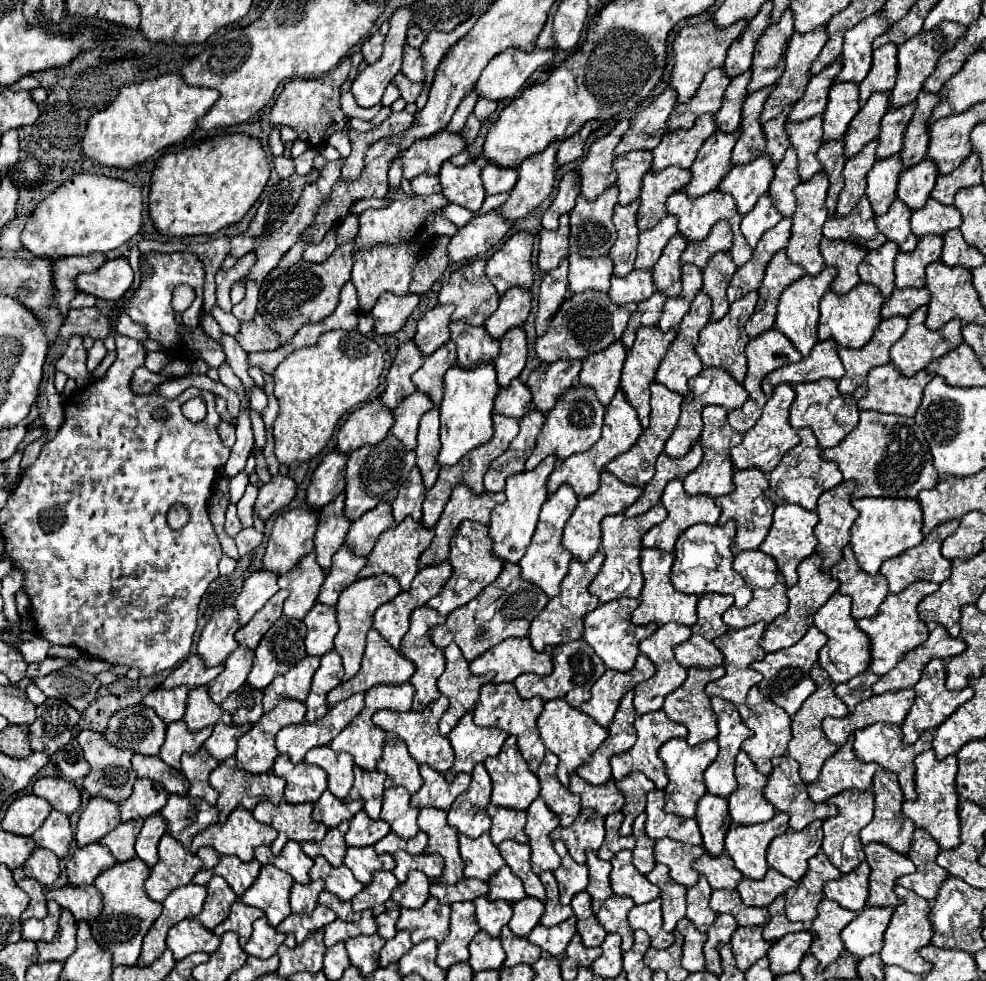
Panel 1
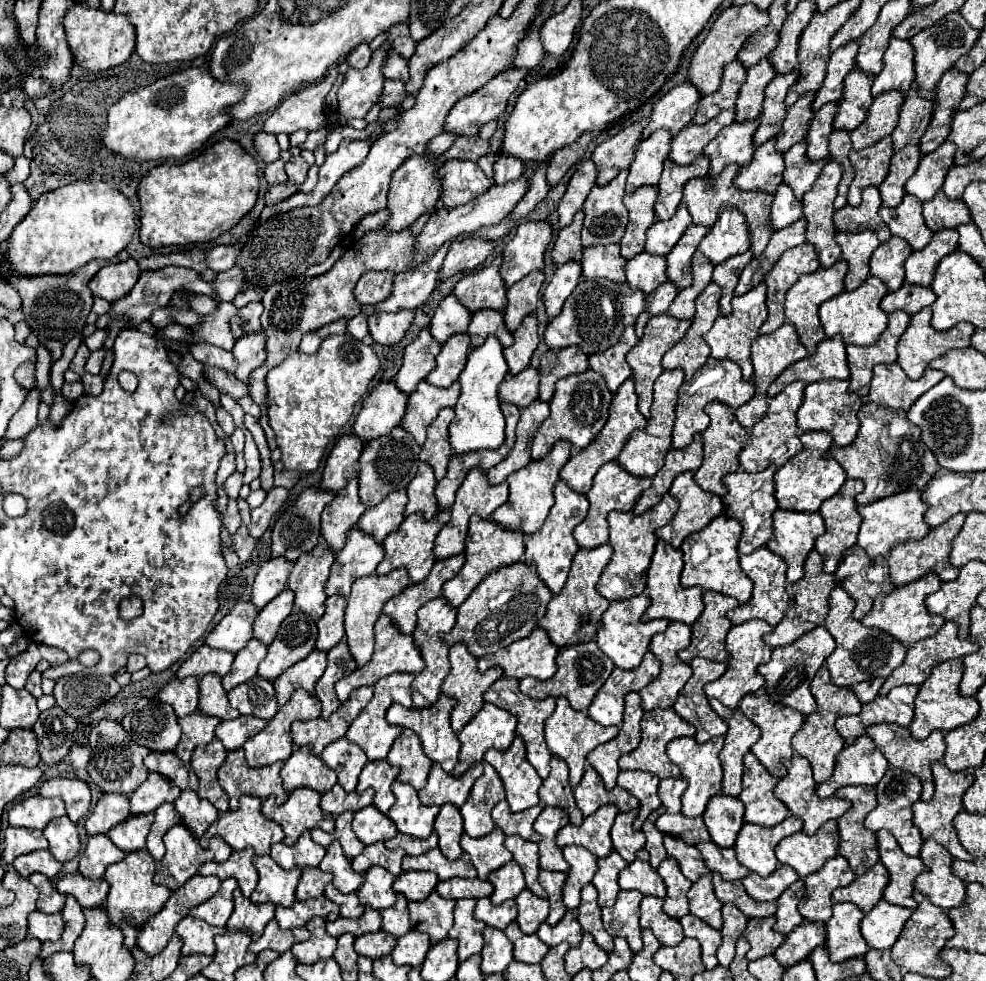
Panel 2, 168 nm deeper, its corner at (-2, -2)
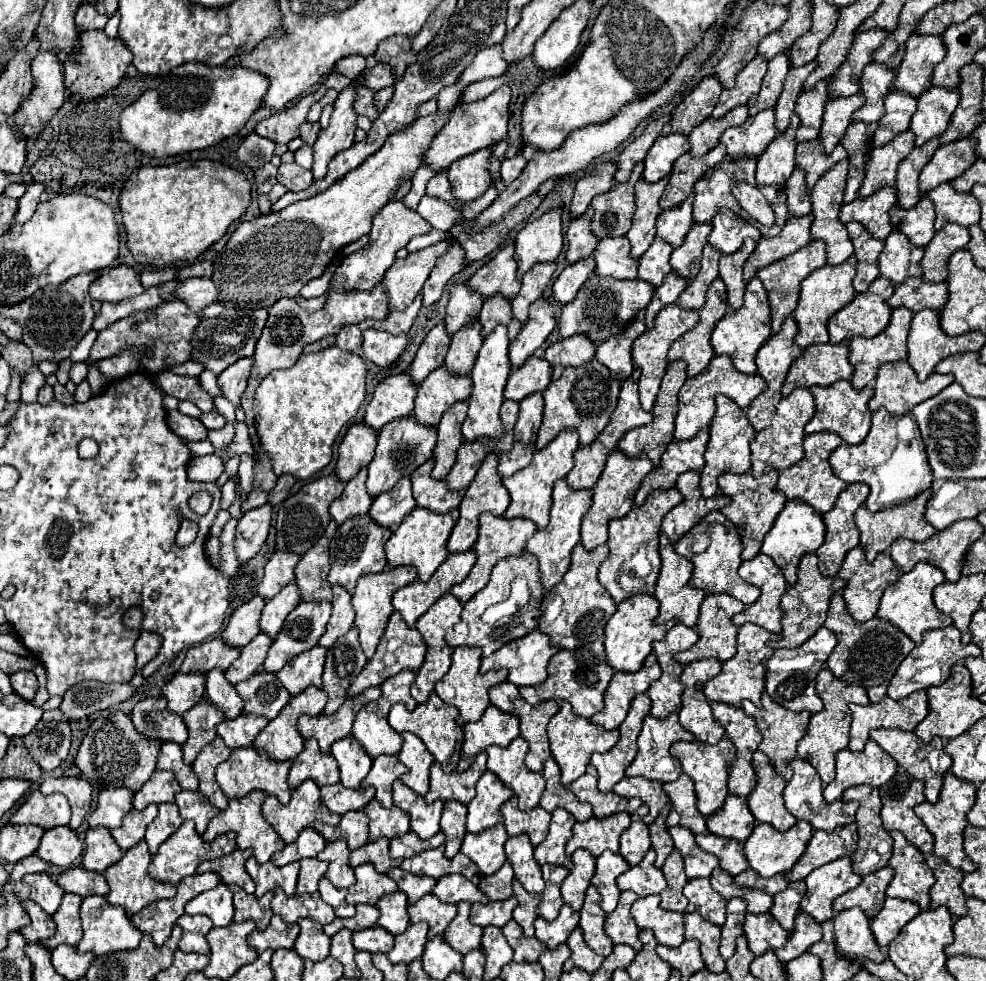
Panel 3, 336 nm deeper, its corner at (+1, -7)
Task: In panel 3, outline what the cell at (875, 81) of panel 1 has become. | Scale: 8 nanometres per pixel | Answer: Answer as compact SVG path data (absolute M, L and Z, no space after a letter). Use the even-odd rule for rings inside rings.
M914 34L906 42L906 54L902 58L902 64L896 68L894 88L916 98L924 94L928 88L932 88L932 70L938 62L942 62L944 54L946 46L942 42L942 36Z

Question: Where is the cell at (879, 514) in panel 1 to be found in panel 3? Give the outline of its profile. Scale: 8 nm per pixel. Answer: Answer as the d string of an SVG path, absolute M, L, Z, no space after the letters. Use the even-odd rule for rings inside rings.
M924 490L922 494L918 494L918 498L902 504L902 506L896 506L896 508L888 508L888 510L882 510L882 512L868 512L866 506L860 506L858 512L854 514L854 520L856 520L856 526L860 528L862 532L862 538L860 538L860 546L866 550L866 558L868 562L872 562L876 558L876 554L884 552L890 548L890 544L898 538L908 538L908 540L914 540L914 542L924 542L926 538L930 538L932 534L936 534L936 528L930 526L924 518L924 506L930 498L932 490Z

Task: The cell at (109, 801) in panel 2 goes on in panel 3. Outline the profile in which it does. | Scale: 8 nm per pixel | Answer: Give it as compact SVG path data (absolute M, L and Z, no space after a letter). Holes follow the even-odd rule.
M106 788L98 794L98 806L90 814L88 824L90 828L96 826L104 826L108 830L118 828L130 808L132 808L132 792L128 788Z

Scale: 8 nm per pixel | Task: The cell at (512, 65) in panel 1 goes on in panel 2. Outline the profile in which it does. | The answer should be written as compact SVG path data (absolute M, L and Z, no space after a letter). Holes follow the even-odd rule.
M507 69L495 75L483 89L459 99L447 115L445 131L453 131L457 135L477 135L483 123L499 119L509 95L527 73L527 69Z

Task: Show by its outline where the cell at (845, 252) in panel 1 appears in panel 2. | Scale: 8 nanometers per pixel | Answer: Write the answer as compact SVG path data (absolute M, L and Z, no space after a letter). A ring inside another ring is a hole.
M861 231L837 233L835 241L841 247L841 259L849 265L849 271L843 279L845 291L853 291L869 277L869 257L879 247L879 239L871 231Z

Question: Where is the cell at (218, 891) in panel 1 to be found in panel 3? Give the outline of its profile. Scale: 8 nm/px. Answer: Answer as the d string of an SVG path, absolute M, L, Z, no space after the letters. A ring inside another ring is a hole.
M226 884L206 890L186 904L186 912L188 914L204 914L214 922L214 926L226 926L234 918L232 892L226 888Z

